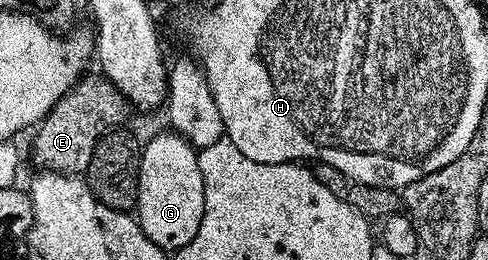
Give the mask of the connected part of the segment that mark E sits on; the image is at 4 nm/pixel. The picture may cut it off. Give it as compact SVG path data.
M83 74L75 83L74 88L64 97L60 97L60 101L56 101L54 108L47 113L41 123L37 124L36 130L33 132L33 134L35 133L34 159L39 163L42 171L55 171L57 175L81 176L92 161L92 153L98 144L99 134L105 132L108 125L117 124L114 122L117 121L118 115L131 114L130 104L122 96L120 89L116 89L116 85L112 85L101 74L90 74Z

